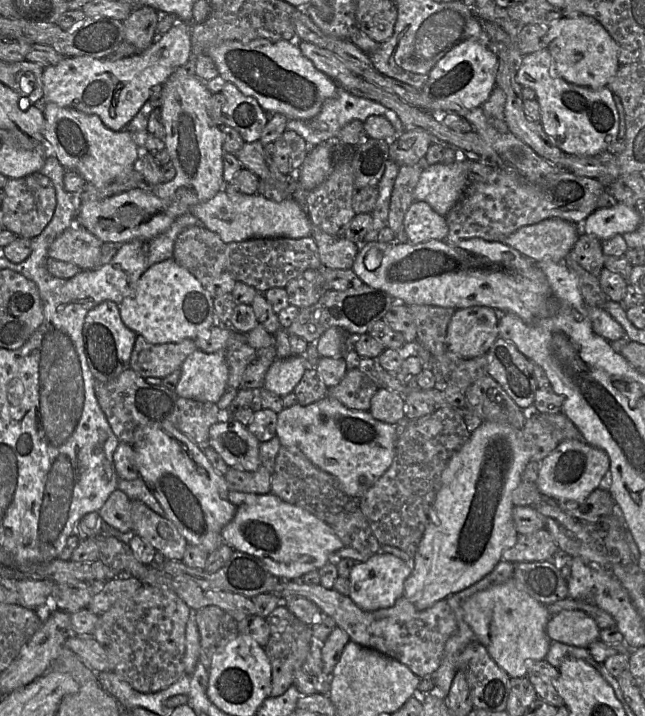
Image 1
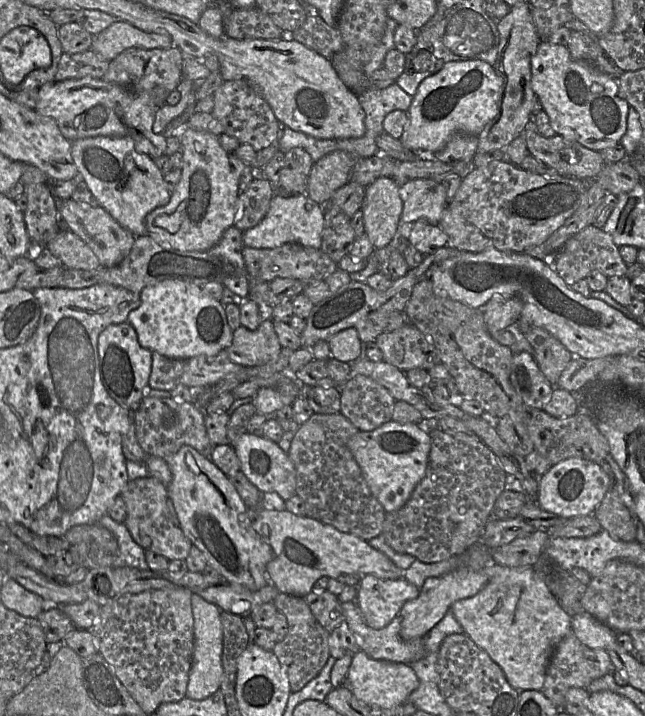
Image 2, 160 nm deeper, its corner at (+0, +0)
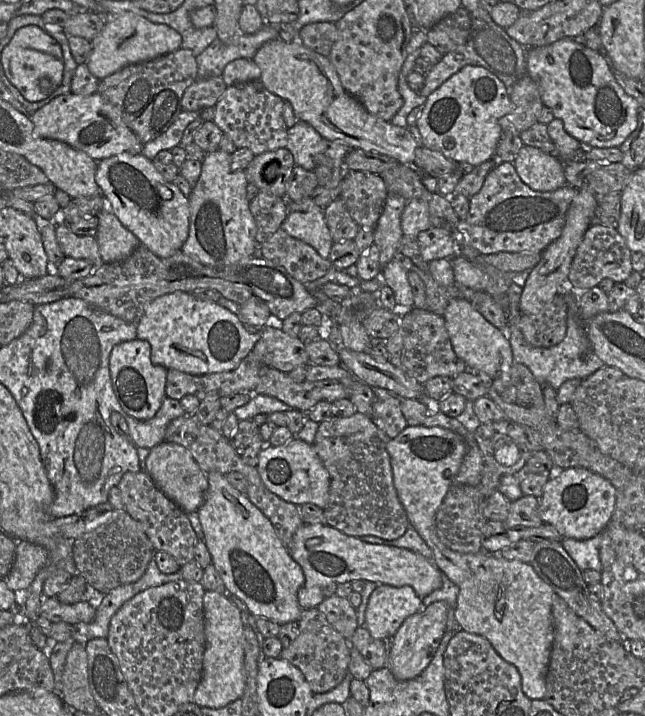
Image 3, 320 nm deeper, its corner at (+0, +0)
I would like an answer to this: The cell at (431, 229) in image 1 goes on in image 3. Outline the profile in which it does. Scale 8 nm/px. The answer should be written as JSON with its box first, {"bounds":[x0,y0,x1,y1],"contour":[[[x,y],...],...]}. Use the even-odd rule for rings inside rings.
{"bounds":[418,227,458,263],"contour":[[[430,227],[418,234],[421,256],[426,263],[437,259],[452,259],[458,254],[458,245],[443,229]]]}

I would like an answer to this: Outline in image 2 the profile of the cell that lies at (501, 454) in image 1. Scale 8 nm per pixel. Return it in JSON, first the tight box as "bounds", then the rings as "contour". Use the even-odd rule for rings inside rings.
{"bounds":[400,566,489,640],"contour":[[[463,566],[440,577],[428,578],[417,598],[408,601],[400,612],[402,638],[406,640],[427,635],[450,610],[452,604],[460,599],[473,597],[489,581],[484,570],[473,570]]]}

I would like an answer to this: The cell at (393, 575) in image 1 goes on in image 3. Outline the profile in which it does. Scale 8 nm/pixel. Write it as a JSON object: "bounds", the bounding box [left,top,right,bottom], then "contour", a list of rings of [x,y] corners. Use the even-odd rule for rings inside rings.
{"bounds":[363,584,422,641],"contour":[[[380,584],[369,597],[363,628],[369,631],[372,638],[388,641],[402,623],[421,607],[422,598],[411,586]]]}

